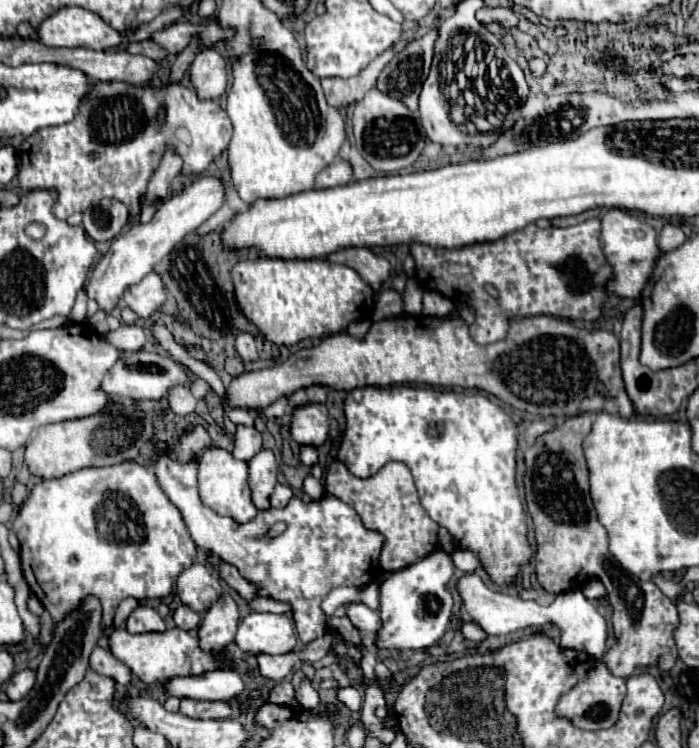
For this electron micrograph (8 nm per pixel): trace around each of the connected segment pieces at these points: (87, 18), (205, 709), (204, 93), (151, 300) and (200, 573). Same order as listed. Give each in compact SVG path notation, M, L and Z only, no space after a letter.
M66 6L46 18L38 30L38 38L46 46L64 46L64 48L92 48L108 50L124 42L124 36L110 28L98 14Z
M184 698L180 702L180 714L188 716L188 718L228 718L230 716L230 704L228 702L210 702L210 700L190 700Z
M202 48L190 64L190 82L200 100L216 100L226 92L226 70L222 56L212 48Z
M150 272L138 286L132 286L124 294L124 304L134 310L140 318L150 318L166 302L166 290L162 278L156 272Z
M192 564L176 580L176 594L182 604L204 614L220 598L220 578L206 564Z

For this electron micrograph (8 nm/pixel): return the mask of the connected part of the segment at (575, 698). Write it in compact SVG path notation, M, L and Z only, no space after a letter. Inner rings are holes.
M596 662L594 668L590 670L588 678L582 680L576 688L572 688L568 694L564 694L558 702L558 716L568 718L574 726L582 730L600 730L613 726L618 718L623 699L626 695L626 679L614 678L610 670L602 662ZM602 704L607 707L607 717L602 717Z

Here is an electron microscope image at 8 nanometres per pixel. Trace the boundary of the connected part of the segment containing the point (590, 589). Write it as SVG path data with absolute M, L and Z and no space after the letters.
M590 580L584 588L582 588L582 594L586 596L586 598L590 598L590 600L596 600L596 598L602 598L604 594L606 594L606 588L604 588L604 584L600 582L600 580Z

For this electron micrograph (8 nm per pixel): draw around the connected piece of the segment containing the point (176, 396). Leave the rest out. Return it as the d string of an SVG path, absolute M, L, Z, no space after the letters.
M174 386L168 390L168 404L170 404L170 410L184 416L184 414L190 414L194 412L194 406L196 406L196 398L192 396L190 388L188 386Z

